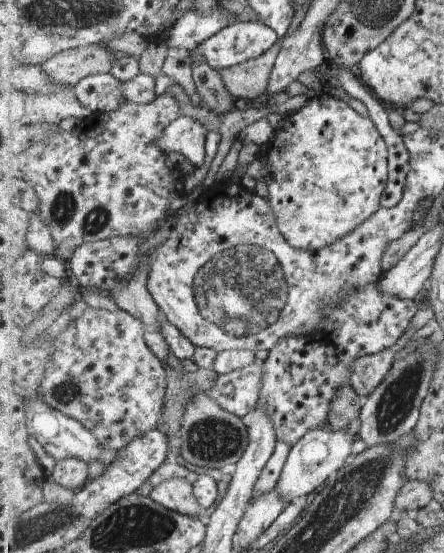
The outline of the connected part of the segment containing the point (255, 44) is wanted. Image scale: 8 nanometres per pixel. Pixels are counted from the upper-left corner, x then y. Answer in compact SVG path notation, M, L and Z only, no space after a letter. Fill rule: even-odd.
M261 21L239 22L226 26L200 46L200 53L214 69L229 70L232 66L253 60L276 45L279 35Z

